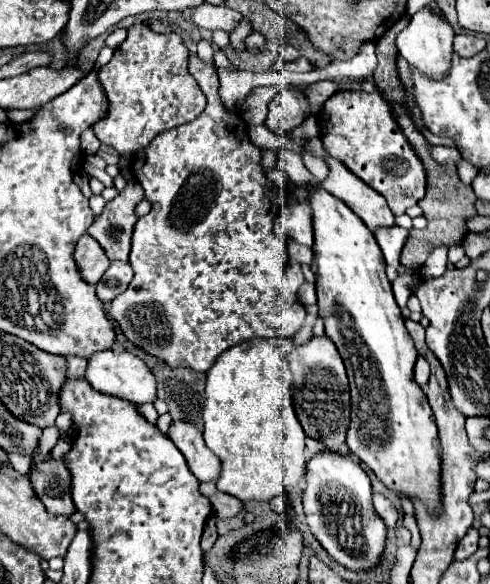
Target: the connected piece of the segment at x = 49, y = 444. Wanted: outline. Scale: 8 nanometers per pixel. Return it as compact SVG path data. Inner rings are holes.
M56 425L44 429L44 433L42 433L42 437L40 437L40 447L38 447L38 453L36 453L36 463L40 463L42 457L44 457L46 453L50 453L50 449L58 443L58 439L60 439L60 429L58 429Z

